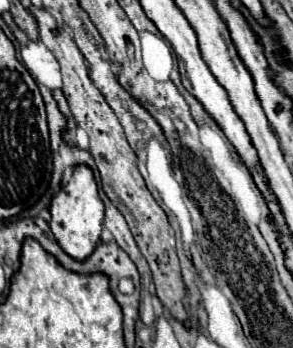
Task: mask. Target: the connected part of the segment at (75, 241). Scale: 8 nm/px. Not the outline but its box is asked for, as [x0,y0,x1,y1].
[49,165,105,261]

